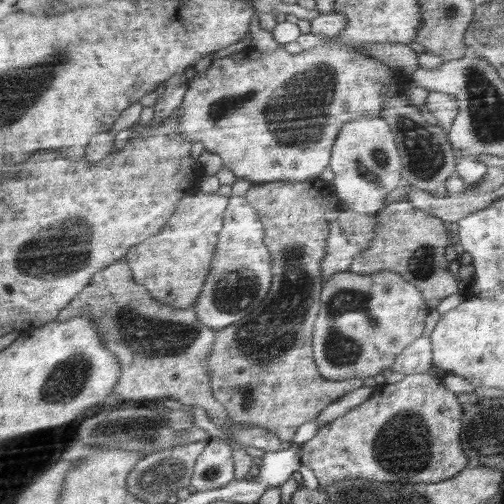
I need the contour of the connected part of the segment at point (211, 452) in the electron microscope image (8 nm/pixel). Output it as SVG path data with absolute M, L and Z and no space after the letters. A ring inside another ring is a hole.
M214 438L198 459L192 485L198 491L224 488L236 481L232 441Z

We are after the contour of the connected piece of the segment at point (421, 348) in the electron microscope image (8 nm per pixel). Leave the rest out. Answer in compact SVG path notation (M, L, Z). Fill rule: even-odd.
M422 334L401 354L398 354L397 360L391 366L394 372L404 373L426 373L432 366L432 343L430 336Z

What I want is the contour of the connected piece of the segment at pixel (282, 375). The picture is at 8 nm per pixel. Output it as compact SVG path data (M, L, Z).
M272 181L258 183L244 194L264 225L264 244L270 251L272 282L265 300L244 320L218 329L218 342L208 358L214 396L227 408L232 420L246 426L262 427L292 441L296 429L320 416L320 412L349 392L364 386L363 378L334 381L322 377L313 356L313 331L321 310L322 258L329 250L330 230L334 221L346 215L343 202L331 181Z

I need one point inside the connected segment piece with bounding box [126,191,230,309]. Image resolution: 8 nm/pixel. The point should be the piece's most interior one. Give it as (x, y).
(175, 265)

